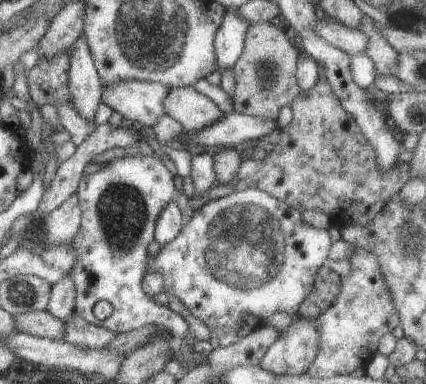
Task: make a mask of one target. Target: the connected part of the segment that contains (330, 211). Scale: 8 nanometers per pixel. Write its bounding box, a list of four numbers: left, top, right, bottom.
[187,63,409,225]

